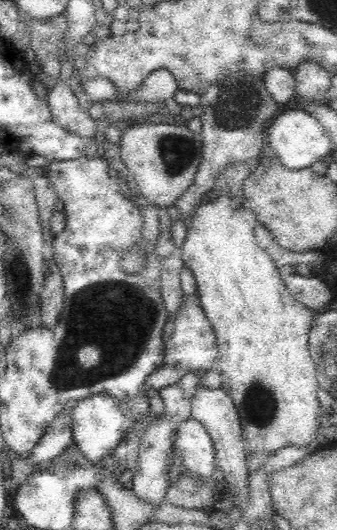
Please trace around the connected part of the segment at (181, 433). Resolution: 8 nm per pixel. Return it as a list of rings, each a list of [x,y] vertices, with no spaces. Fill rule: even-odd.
[[[194,418],[184,420],[176,430],[173,453],[179,456],[184,472],[196,477],[208,477],[215,470],[215,451],[212,438],[202,423]]]

